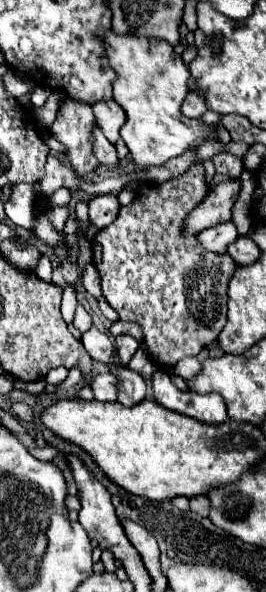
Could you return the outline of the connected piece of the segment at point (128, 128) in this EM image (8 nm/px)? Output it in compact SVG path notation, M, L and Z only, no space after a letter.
M110 29L104 35L104 49L108 65L116 73L112 83L114 101L126 111L126 123L120 129L120 137L126 141L138 167L164 165L168 159L182 155L198 139L216 141L214 127L180 115L180 105L188 95L188 67L170 43L154 37L118 35Z

